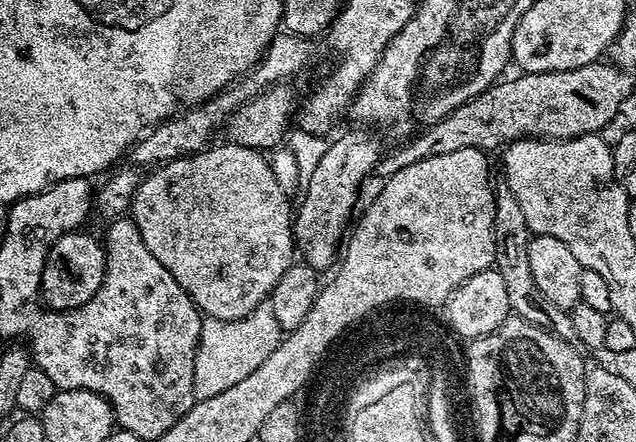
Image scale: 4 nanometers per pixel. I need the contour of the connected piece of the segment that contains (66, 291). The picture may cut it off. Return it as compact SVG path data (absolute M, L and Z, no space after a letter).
M77 228L63 234L50 248L42 268L40 297L49 310L73 310L86 304L102 288L106 272L104 243L99 237L87 234L87 229Z

